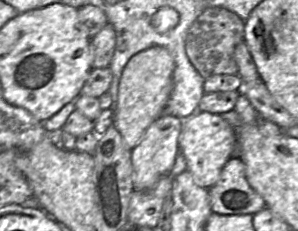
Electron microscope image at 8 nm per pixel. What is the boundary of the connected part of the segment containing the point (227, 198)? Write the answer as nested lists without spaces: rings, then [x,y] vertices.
[[[238,156],[228,160],[218,181],[208,189],[212,212],[254,215],[265,208],[264,199],[249,185],[245,170],[245,164]]]

